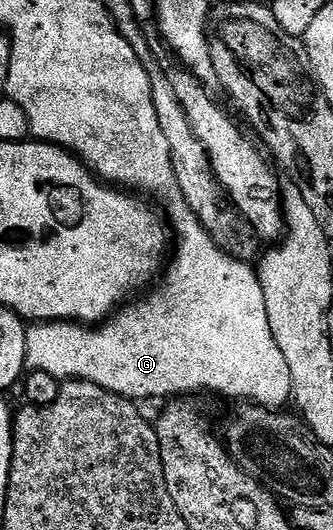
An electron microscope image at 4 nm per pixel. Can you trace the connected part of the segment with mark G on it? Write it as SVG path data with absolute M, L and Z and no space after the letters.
M177 199L176 201L177 202L175 202L173 205L173 225L171 221L171 229L172 232L173 229L175 232L177 232L177 254L174 255L173 262L171 262L171 257L171 260L168 262L167 268L164 270L163 278L165 277L165 286L163 286L162 289L158 291L158 293L146 292L144 296L142 296L140 299L137 299L142 299L142 301L137 301L134 303L134 305L132 305L132 303L126 303L122 305L121 308L116 310L116 312L114 312L112 316L110 316L108 320L106 320L104 324L102 324L100 327L90 327L88 324L74 323L72 321L51 321L48 323L30 324L28 328L26 328L26 366L28 366L28 368L34 373L46 373L47 375L51 375L52 377L58 379L90 381L91 383L95 383L99 387L103 387L107 391L118 393L121 397L128 397L129 400L134 403L142 403L141 401L147 400L148 397L165 397L164 399L173 399L176 398L178 395L193 395L189 393L195 392L196 389L210 389L211 392L222 393L222 395L225 397L241 397L237 399L240 399L242 402L245 403L261 405L264 409L276 409L278 411L284 410L286 406L288 406L285 404L290 404L291 398L293 396L293 384L291 383L291 367L287 367L287 359L283 359L283 351L279 351L279 343L275 343L275 335L271 335L271 323L267 319L267 303L263 299L263 287L261 286L261 281L259 280L259 278L257 278L257 274L250 264L245 264L236 257L232 257L231 255L225 253L219 248L219 246L216 245L215 242L213 242L211 235L207 232L207 230L204 229L203 223L199 220L196 214L194 214L192 210L185 204L183 200Z

